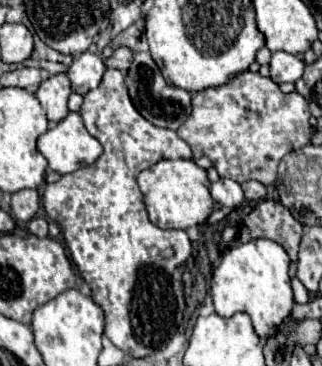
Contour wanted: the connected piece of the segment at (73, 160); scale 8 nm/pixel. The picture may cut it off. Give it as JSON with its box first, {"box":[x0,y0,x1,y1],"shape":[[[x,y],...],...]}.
{"box":[38,112,102,174],"shape":[[[70,112],[38,138],[38,150],[52,170],[68,174],[96,162],[102,154],[102,144],[88,134],[80,114]]]}

